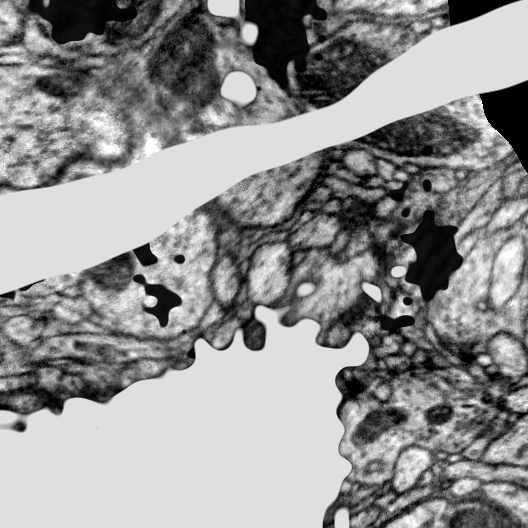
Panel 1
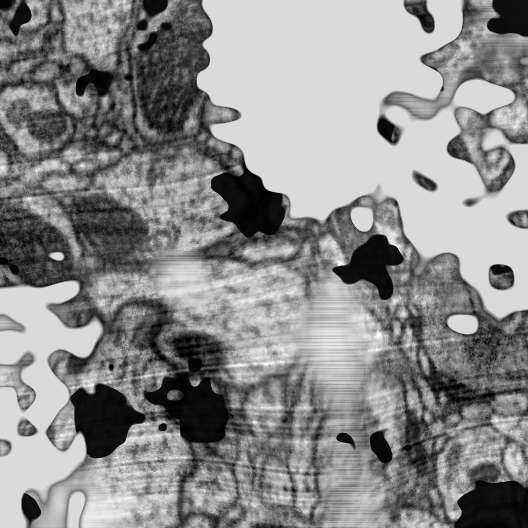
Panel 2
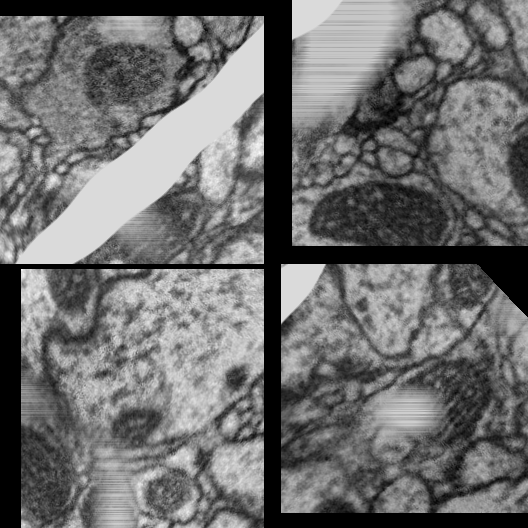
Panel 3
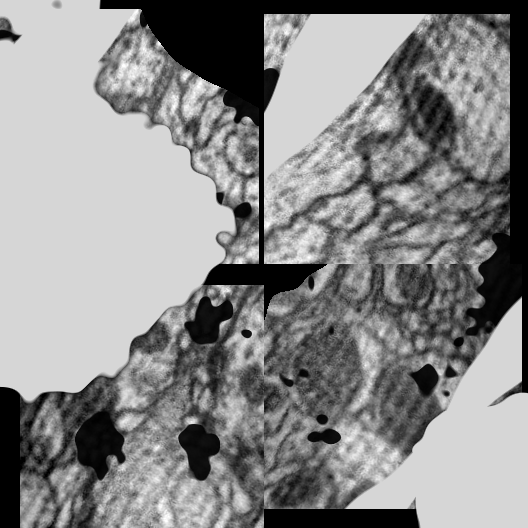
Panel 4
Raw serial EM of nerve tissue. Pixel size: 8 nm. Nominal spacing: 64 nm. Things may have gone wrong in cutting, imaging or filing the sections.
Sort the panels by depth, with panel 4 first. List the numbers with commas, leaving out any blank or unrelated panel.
4, 2, 1, 3

